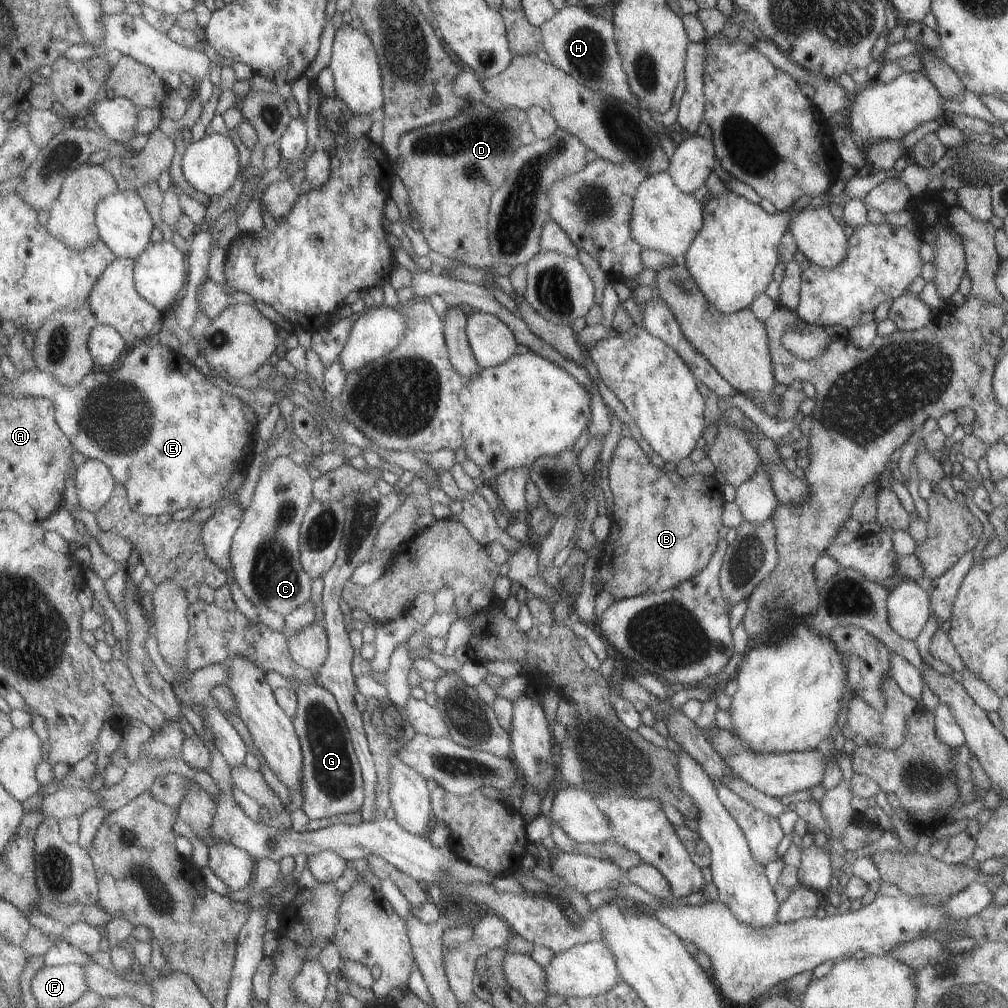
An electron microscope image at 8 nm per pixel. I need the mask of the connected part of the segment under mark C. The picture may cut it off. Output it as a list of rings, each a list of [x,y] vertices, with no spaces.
[[[287,456],[273,462],[269,471],[261,474],[254,490],[250,505],[245,509],[242,525],[232,542],[231,560],[234,579],[249,601],[256,607],[265,606],[280,613],[285,618],[306,605],[311,598],[311,582],[314,580],[302,568],[300,559],[300,539],[302,523],[310,505],[314,502],[314,479],[307,467],[295,464]]]

